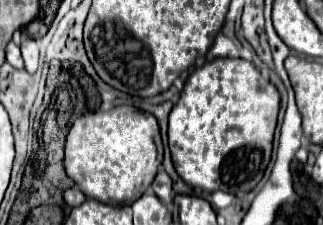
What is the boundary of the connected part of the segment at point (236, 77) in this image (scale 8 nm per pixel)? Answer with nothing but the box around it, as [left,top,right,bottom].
[169,58,279,192]

